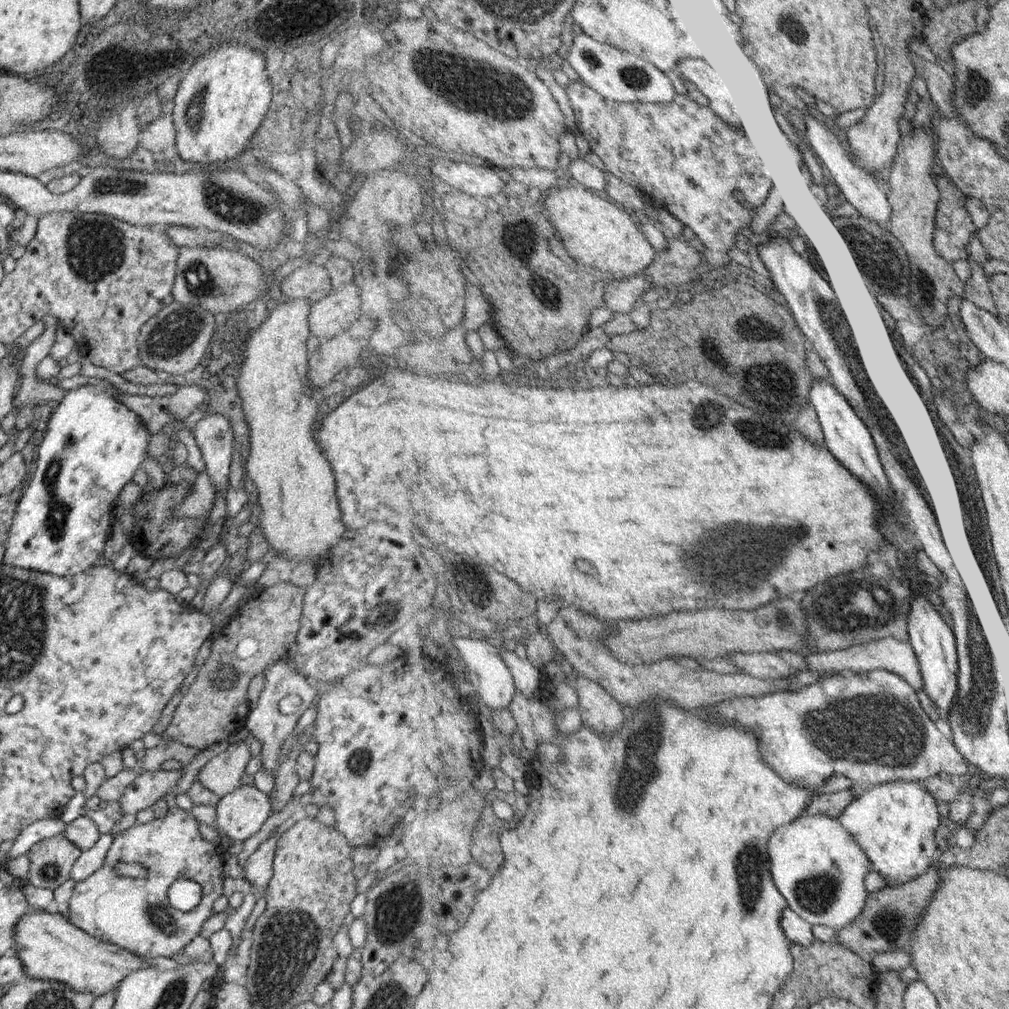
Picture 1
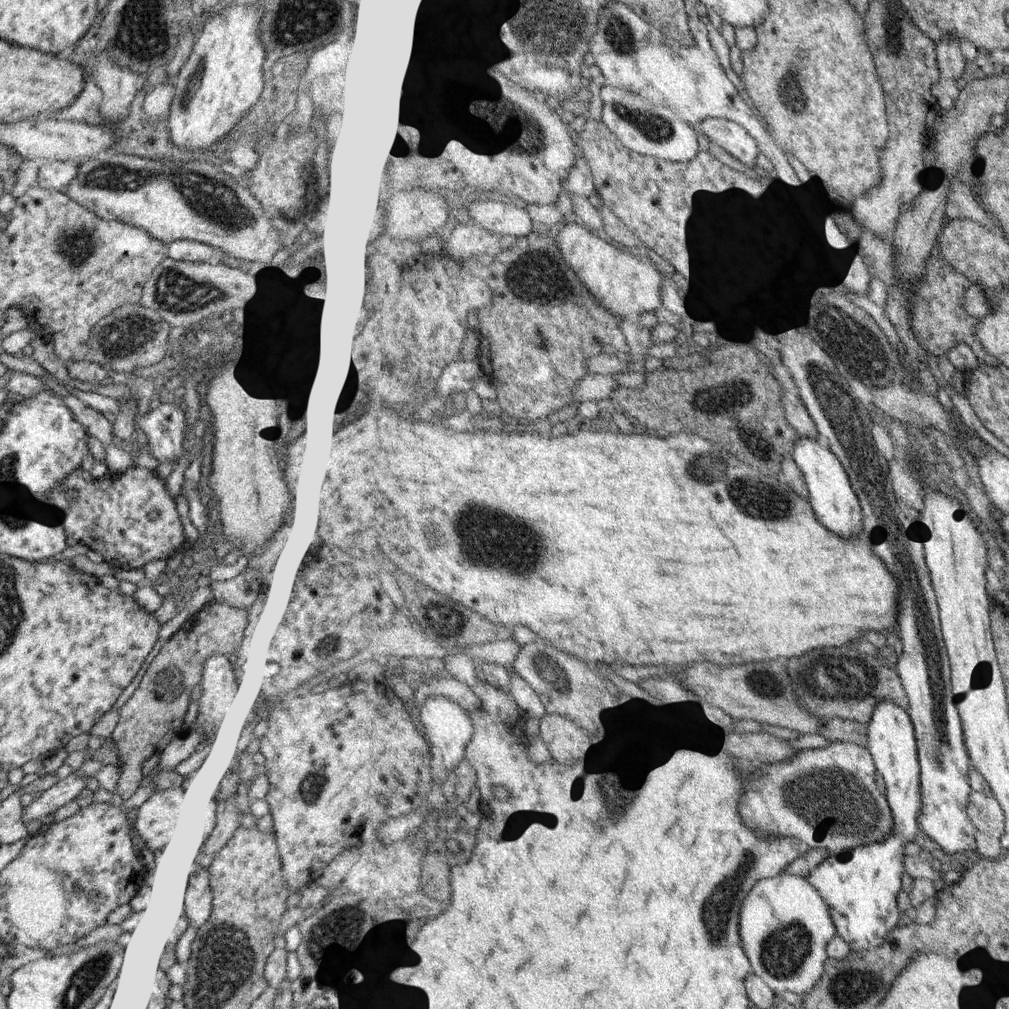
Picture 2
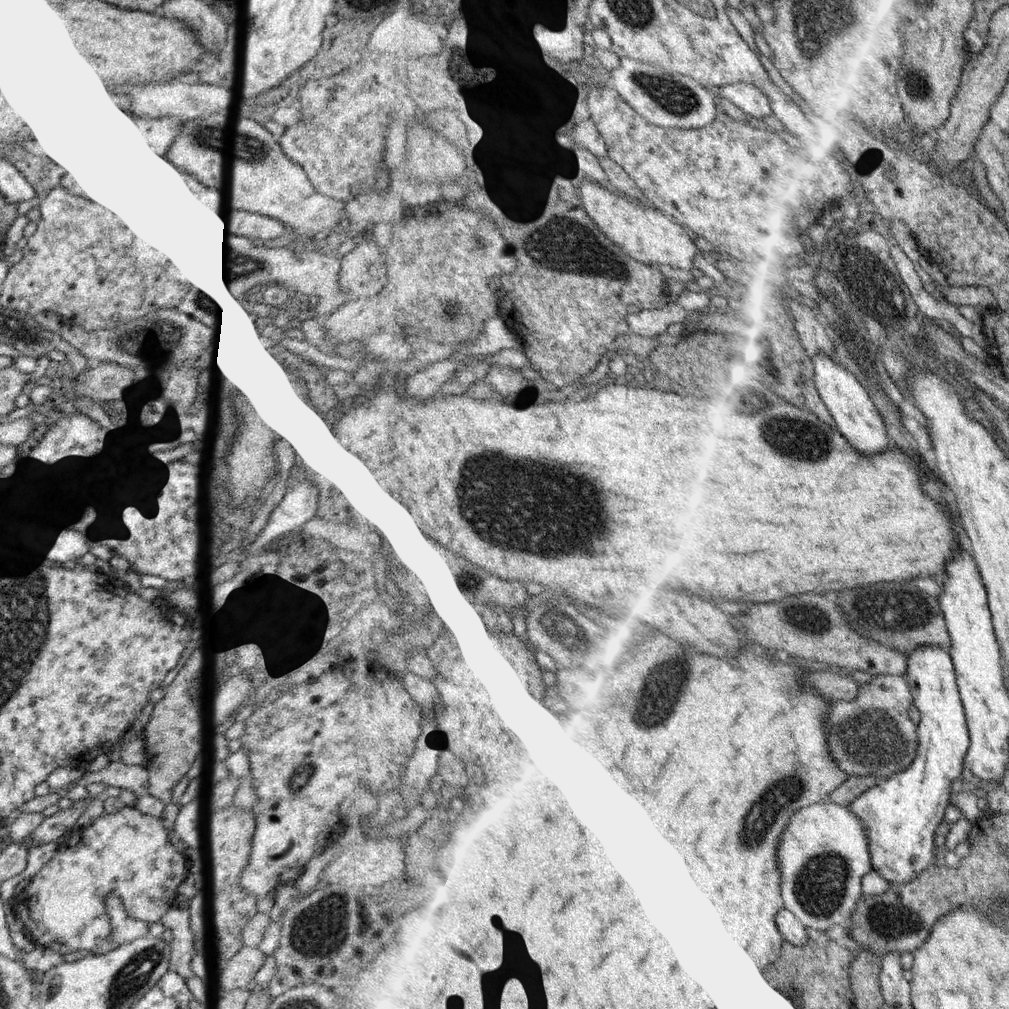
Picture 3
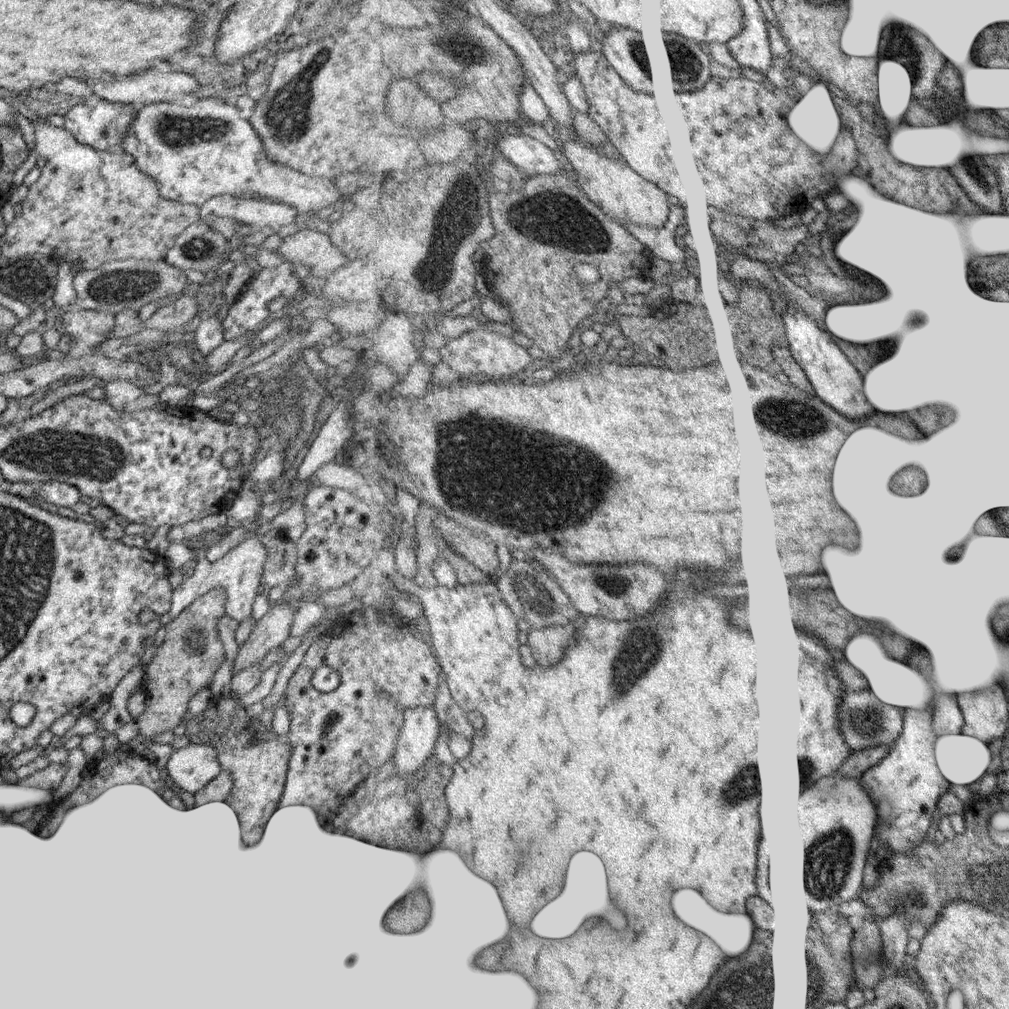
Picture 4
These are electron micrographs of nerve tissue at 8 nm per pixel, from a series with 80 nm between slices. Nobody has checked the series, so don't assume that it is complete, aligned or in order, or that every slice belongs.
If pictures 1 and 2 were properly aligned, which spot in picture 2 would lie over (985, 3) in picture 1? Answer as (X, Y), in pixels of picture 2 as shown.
(999, 100)

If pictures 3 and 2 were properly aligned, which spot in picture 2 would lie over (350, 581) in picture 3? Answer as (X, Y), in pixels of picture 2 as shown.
(362, 594)

